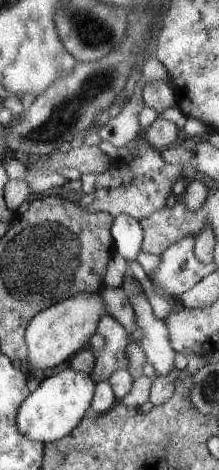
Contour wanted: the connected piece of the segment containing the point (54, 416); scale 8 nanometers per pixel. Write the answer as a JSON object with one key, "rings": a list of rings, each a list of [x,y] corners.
{"rings":[[[71,368],[60,373],[56,372],[42,380],[39,387],[22,402],[16,413],[18,431],[38,443],[62,439],[76,429],[81,424],[82,418],[90,413],[95,384],[90,375]]]}

